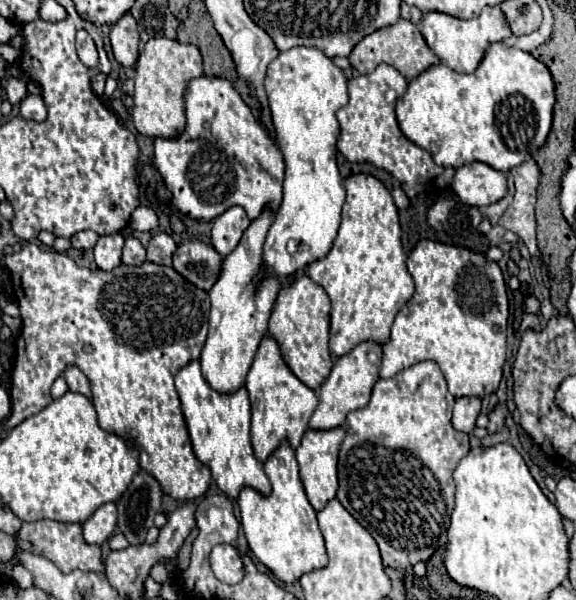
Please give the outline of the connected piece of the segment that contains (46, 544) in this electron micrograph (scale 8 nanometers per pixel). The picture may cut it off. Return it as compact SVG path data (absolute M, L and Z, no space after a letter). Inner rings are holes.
M50 519L34 521L34 523L22 523L22 529L18 531L16 541L18 541L18 547L22 547L24 551L40 553L46 559L50 559L62 573L70 573L74 569L96 571L96 573L104 571L100 547L84 541L80 523L60 523L60 521L50 521Z

